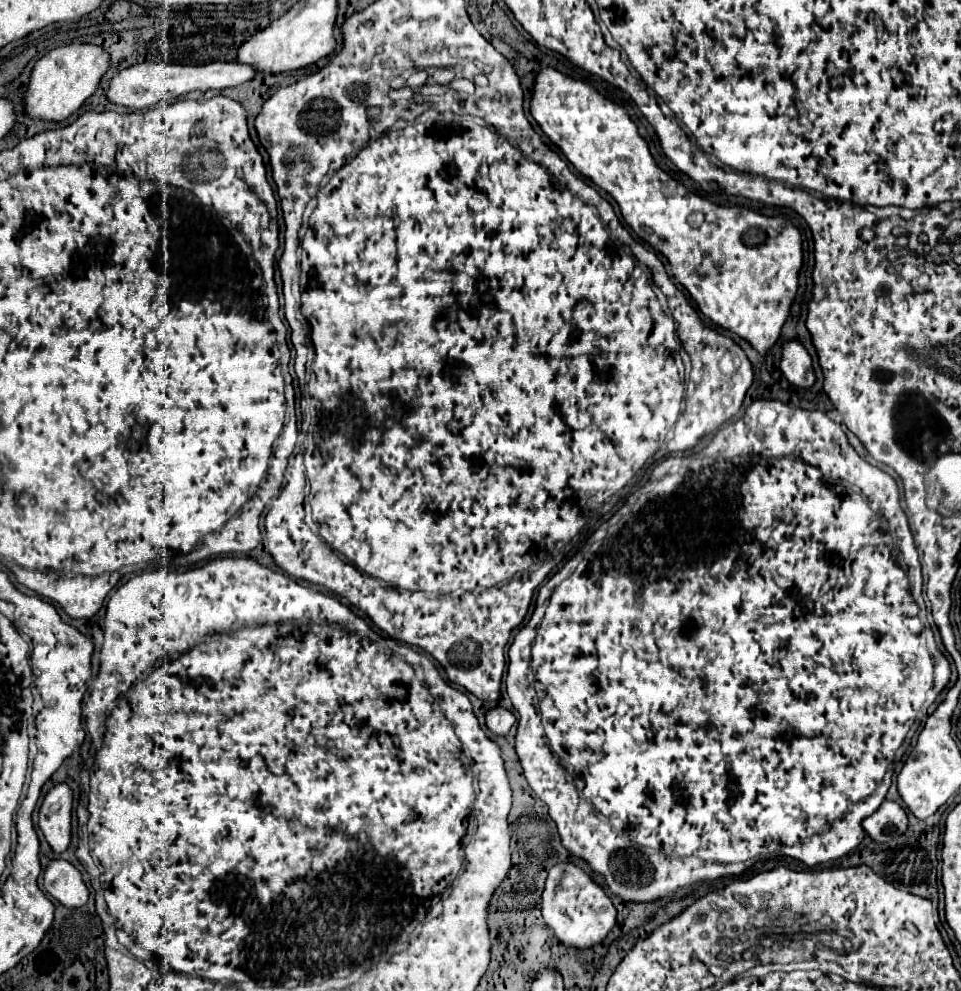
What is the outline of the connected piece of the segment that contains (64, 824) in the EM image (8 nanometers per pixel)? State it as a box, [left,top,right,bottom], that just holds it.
[39,783,73,853]

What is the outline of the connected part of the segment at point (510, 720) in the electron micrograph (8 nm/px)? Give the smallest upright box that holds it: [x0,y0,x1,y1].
[487,707,515,735]

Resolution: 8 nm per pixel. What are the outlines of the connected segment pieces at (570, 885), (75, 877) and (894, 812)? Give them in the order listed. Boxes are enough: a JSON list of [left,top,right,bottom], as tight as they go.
[[541,863,617,951],[43,859,89,907],[863,801,909,843]]

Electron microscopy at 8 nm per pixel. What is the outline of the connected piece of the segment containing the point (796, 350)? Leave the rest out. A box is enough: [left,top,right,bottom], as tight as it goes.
[781,341,815,387]

